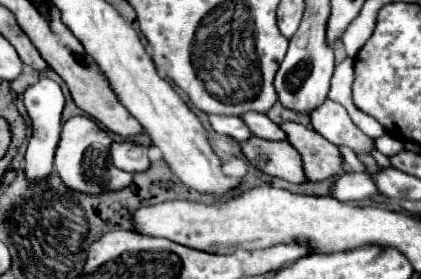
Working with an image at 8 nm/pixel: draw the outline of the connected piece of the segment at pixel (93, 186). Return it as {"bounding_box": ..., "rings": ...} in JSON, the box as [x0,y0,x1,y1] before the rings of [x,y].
{"bounding_box":[54,117,132,195],"rings":[[[72,117],[62,125],[56,157],[54,157],[54,167],[56,173],[60,175],[62,183],[78,193],[86,195],[102,195],[108,191],[120,191],[130,187],[132,183],[132,173],[124,173],[118,167],[114,167],[110,159],[110,147],[112,139],[110,135],[100,129],[94,119],[90,117]]]}

